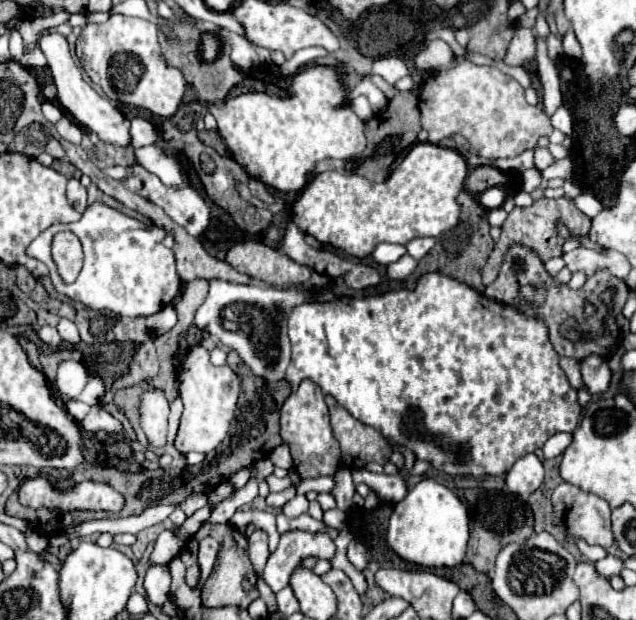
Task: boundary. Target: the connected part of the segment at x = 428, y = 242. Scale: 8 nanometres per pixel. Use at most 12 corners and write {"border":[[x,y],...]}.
{"border":[[414,238],[408,254],[420,260],[436,244],[436,238]]}

